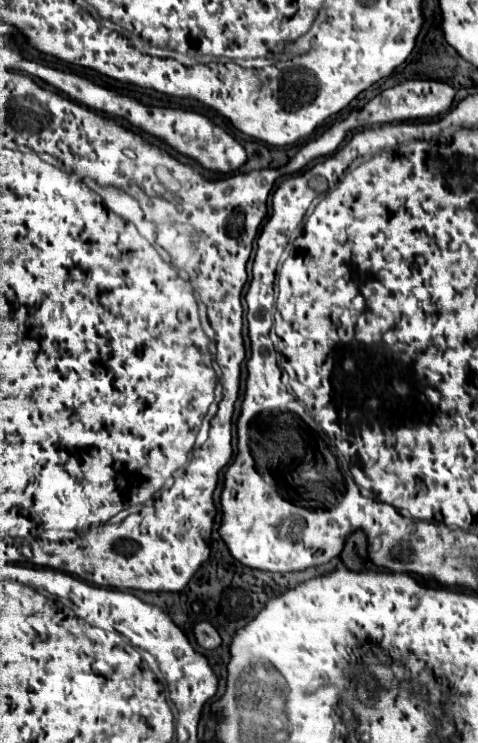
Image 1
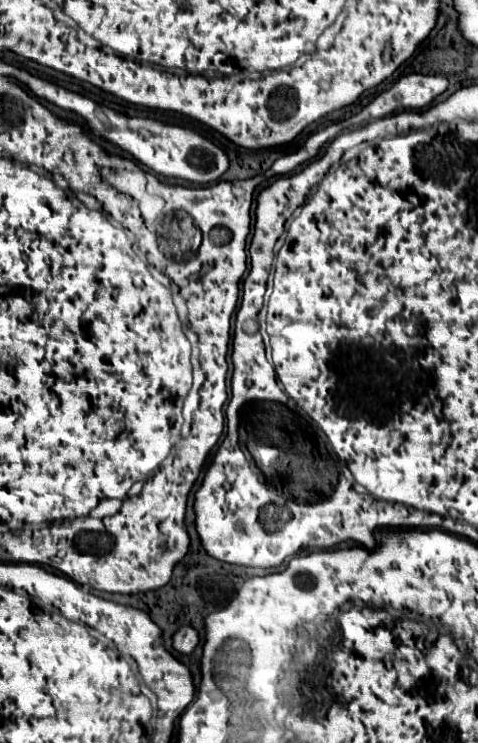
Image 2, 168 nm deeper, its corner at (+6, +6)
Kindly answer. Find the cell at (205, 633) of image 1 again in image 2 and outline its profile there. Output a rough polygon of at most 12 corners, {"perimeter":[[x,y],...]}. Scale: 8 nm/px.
{"perimeter":[[192,626],[174,634],[174,650],[192,654],[200,634]]}

